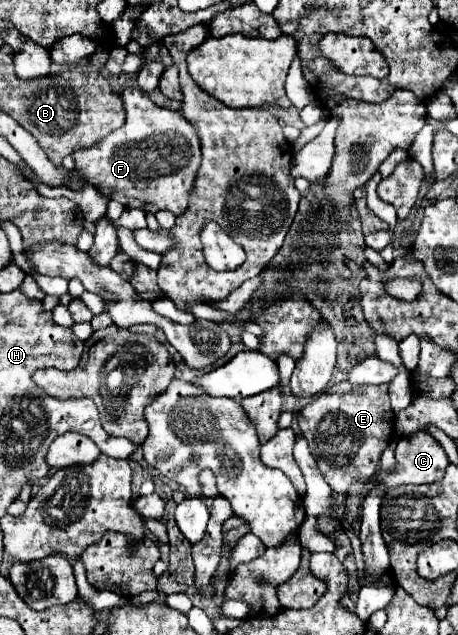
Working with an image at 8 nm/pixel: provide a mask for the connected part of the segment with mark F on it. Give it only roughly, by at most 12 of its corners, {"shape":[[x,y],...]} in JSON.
{"shape":[[143,91],[127,121],[73,151],[107,199],[187,211],[201,149],[195,125]]}

